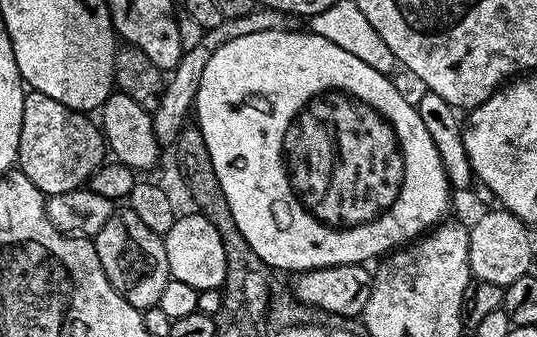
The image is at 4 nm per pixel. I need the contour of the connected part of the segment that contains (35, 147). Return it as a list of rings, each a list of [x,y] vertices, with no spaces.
[[[28,91],[23,97],[23,113],[21,114],[21,142],[19,143],[19,158],[17,161],[18,171],[25,174],[25,178],[29,178],[29,182],[33,182],[33,186],[37,186],[37,190],[41,190],[44,197],[51,197],[57,194],[66,194],[70,191],[84,187],[90,181],[91,175],[105,163],[105,137],[101,131],[100,125],[91,121],[90,115],[73,110],[69,106],[65,106],[61,102],[57,102],[54,98],[49,98],[49,94],[41,94],[40,92]]]

